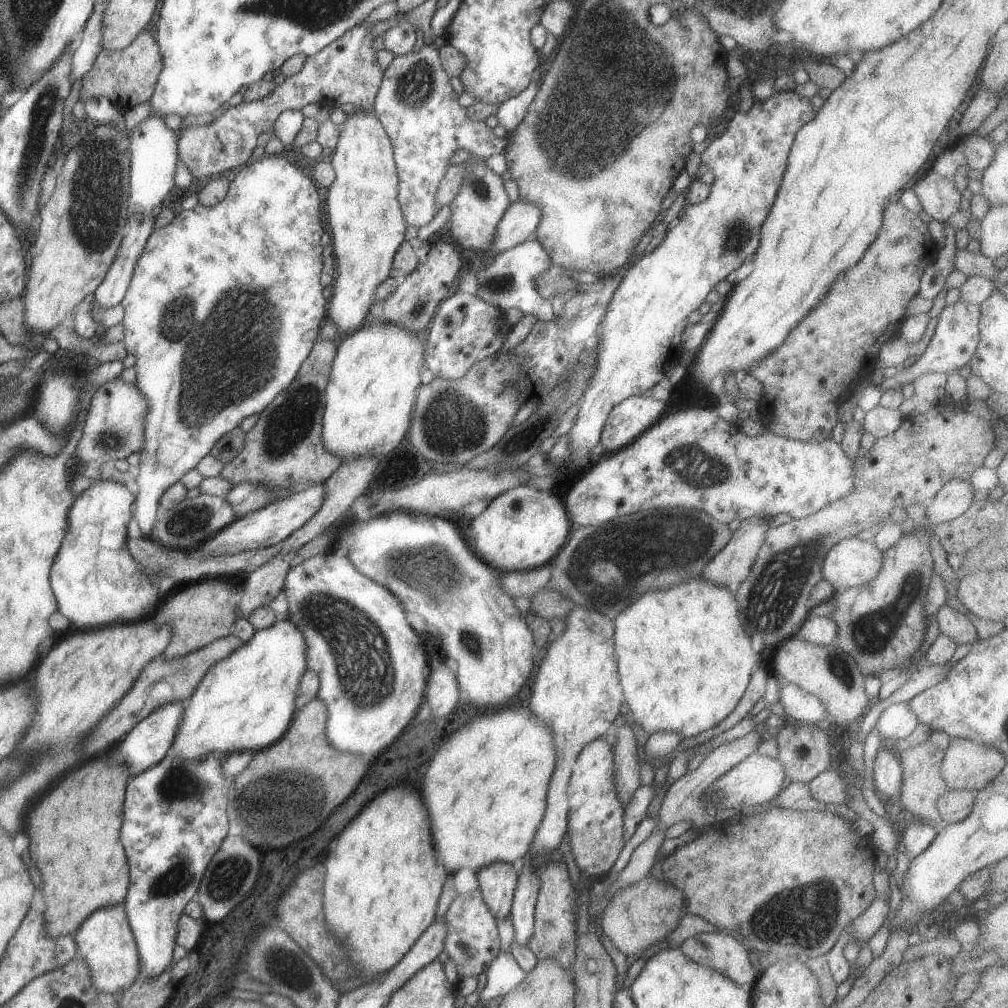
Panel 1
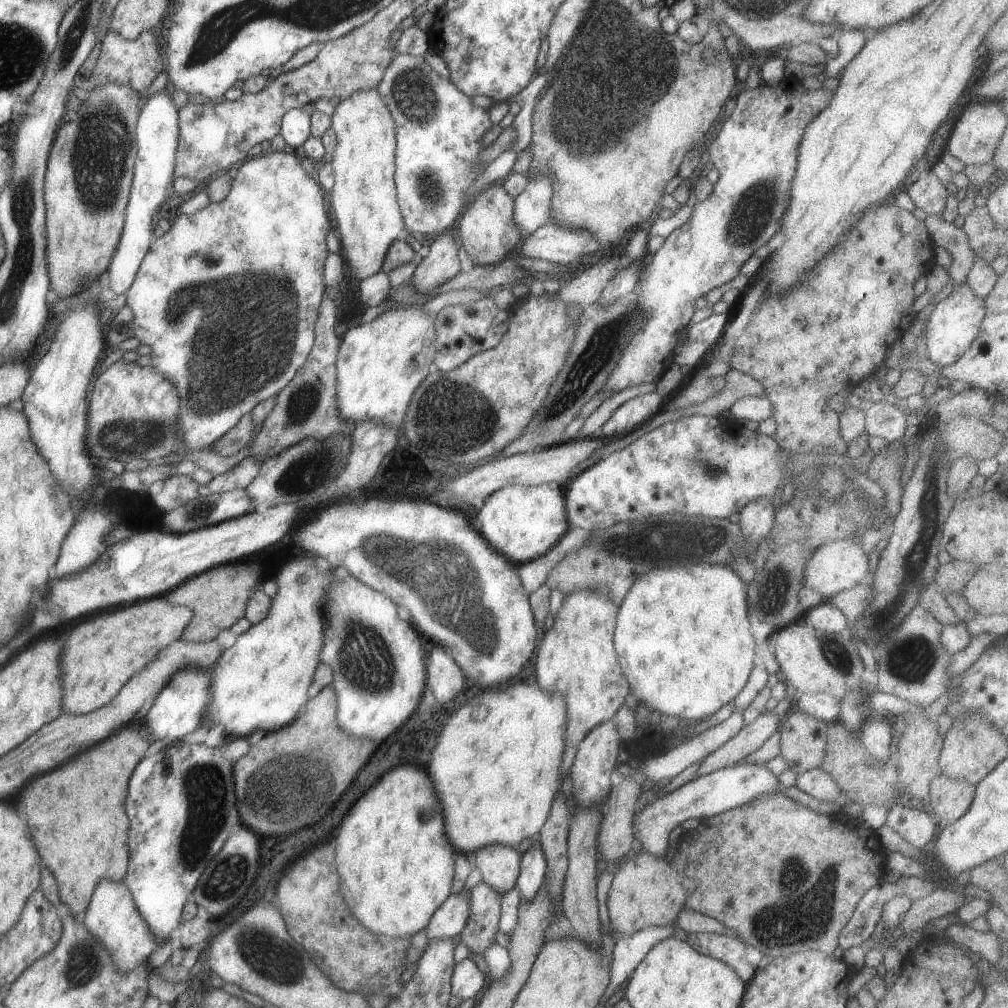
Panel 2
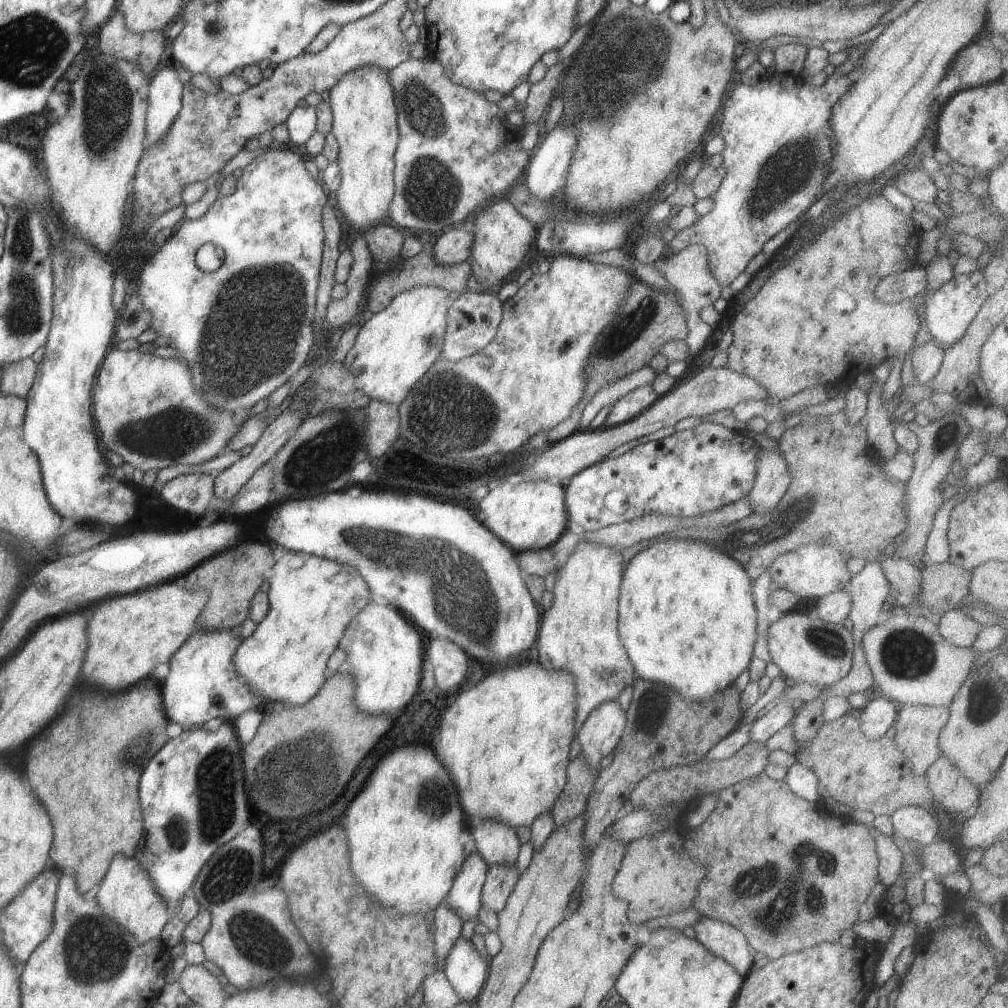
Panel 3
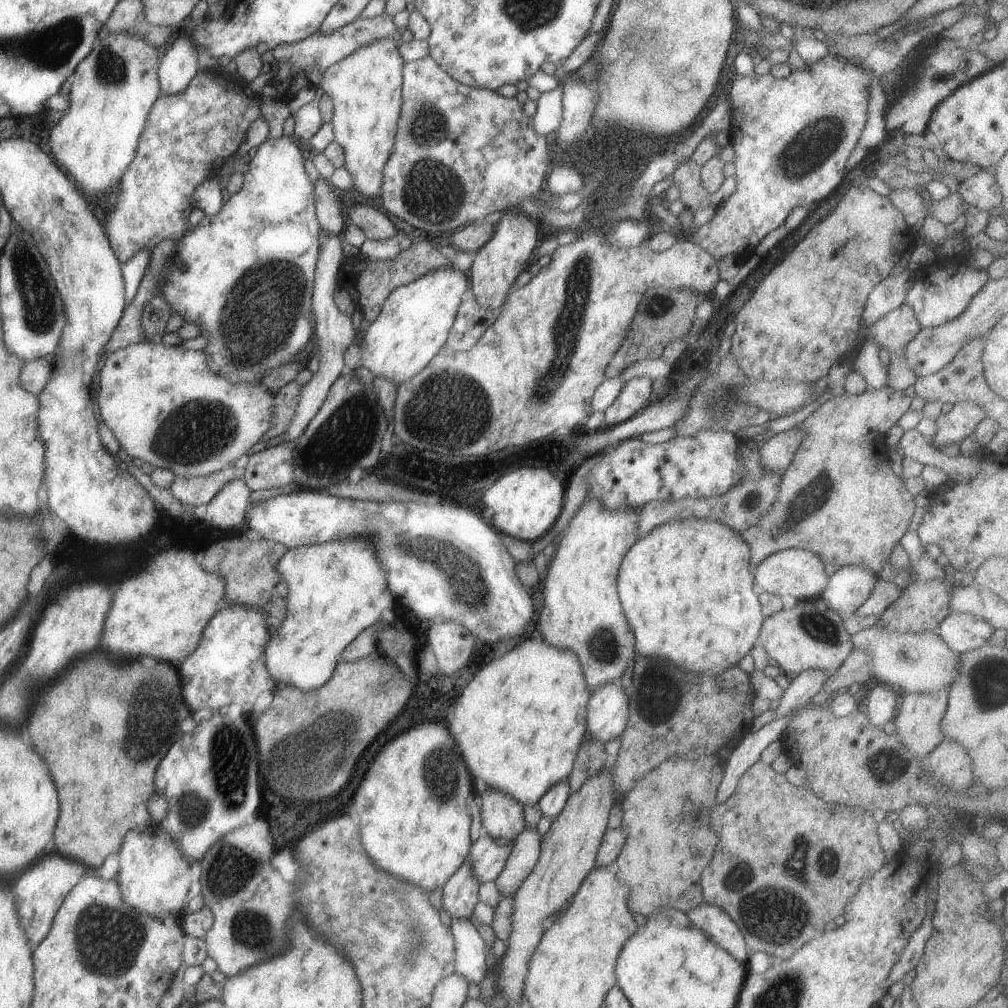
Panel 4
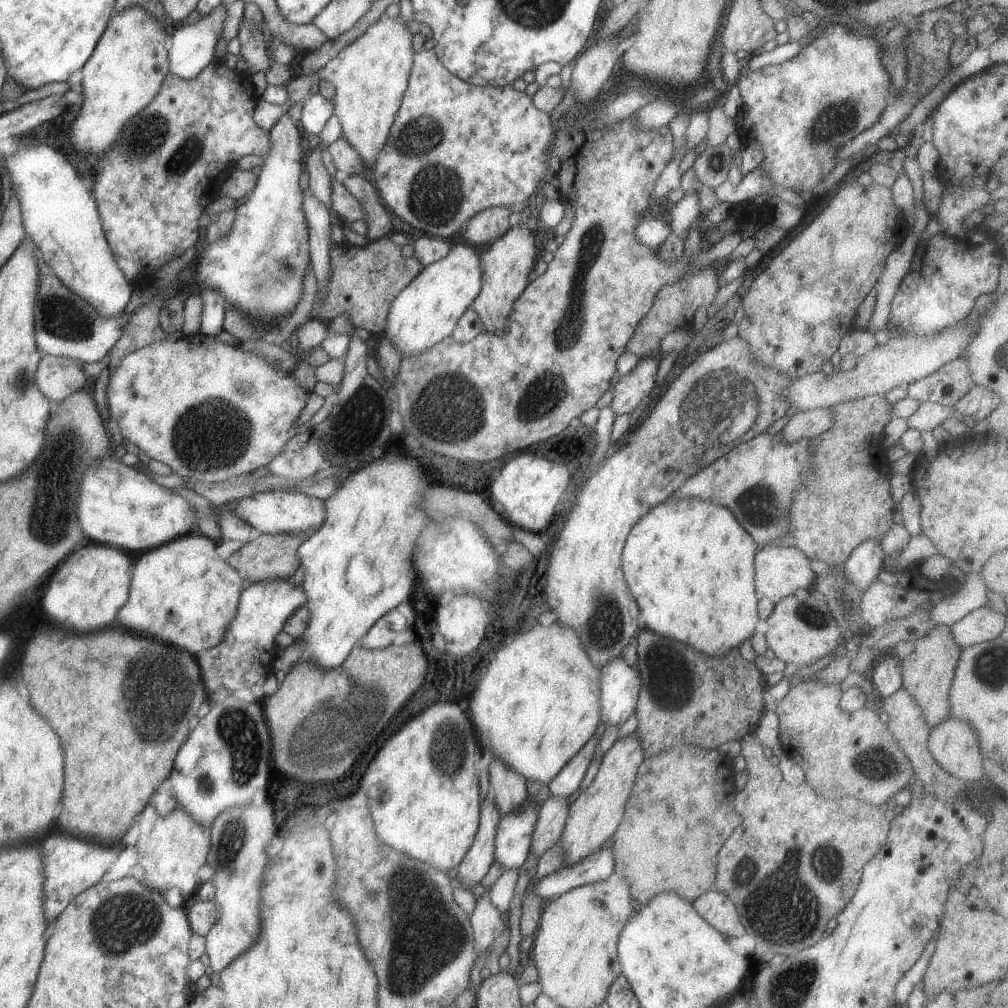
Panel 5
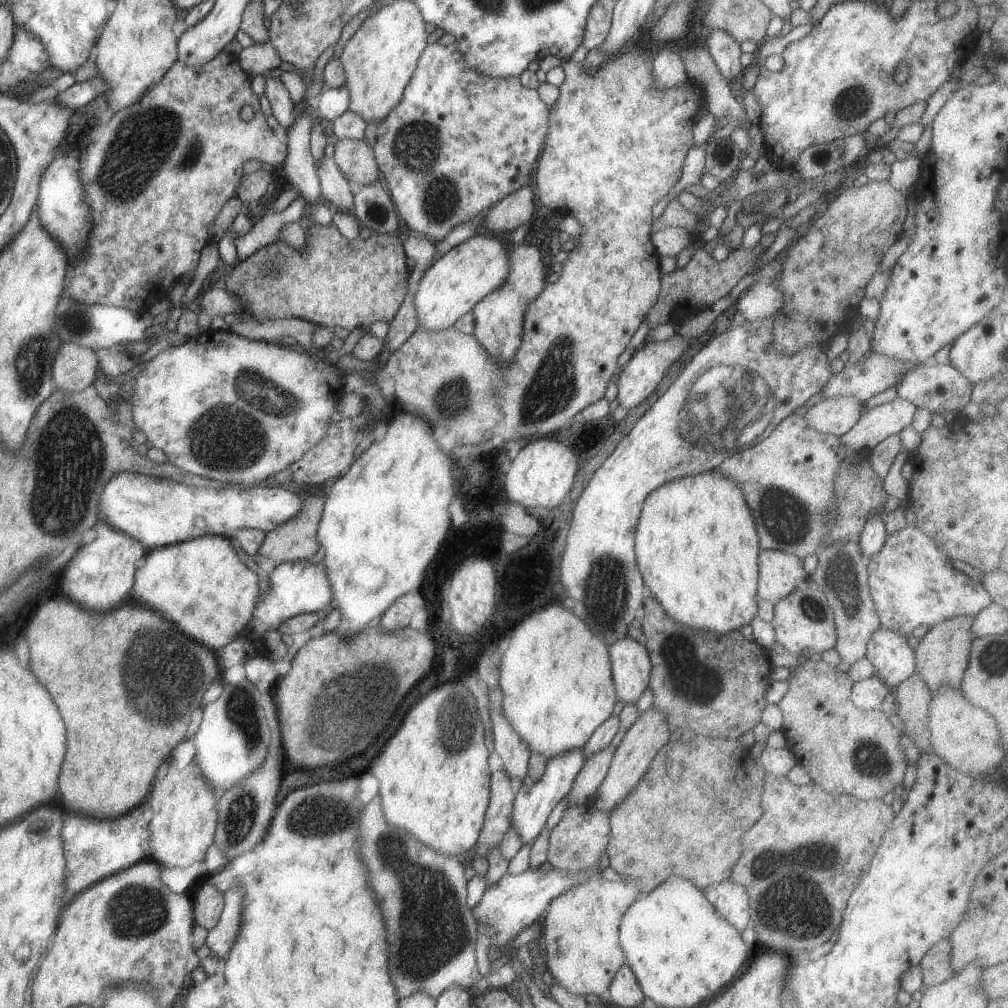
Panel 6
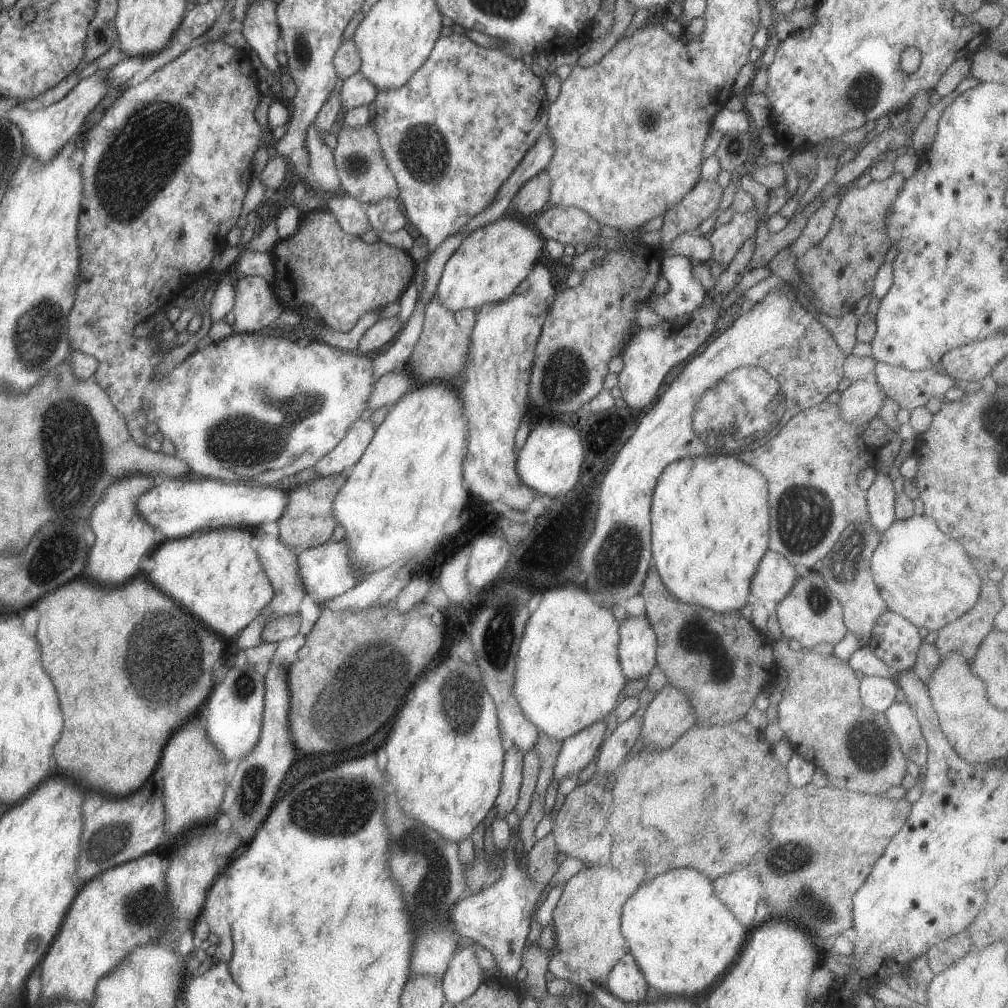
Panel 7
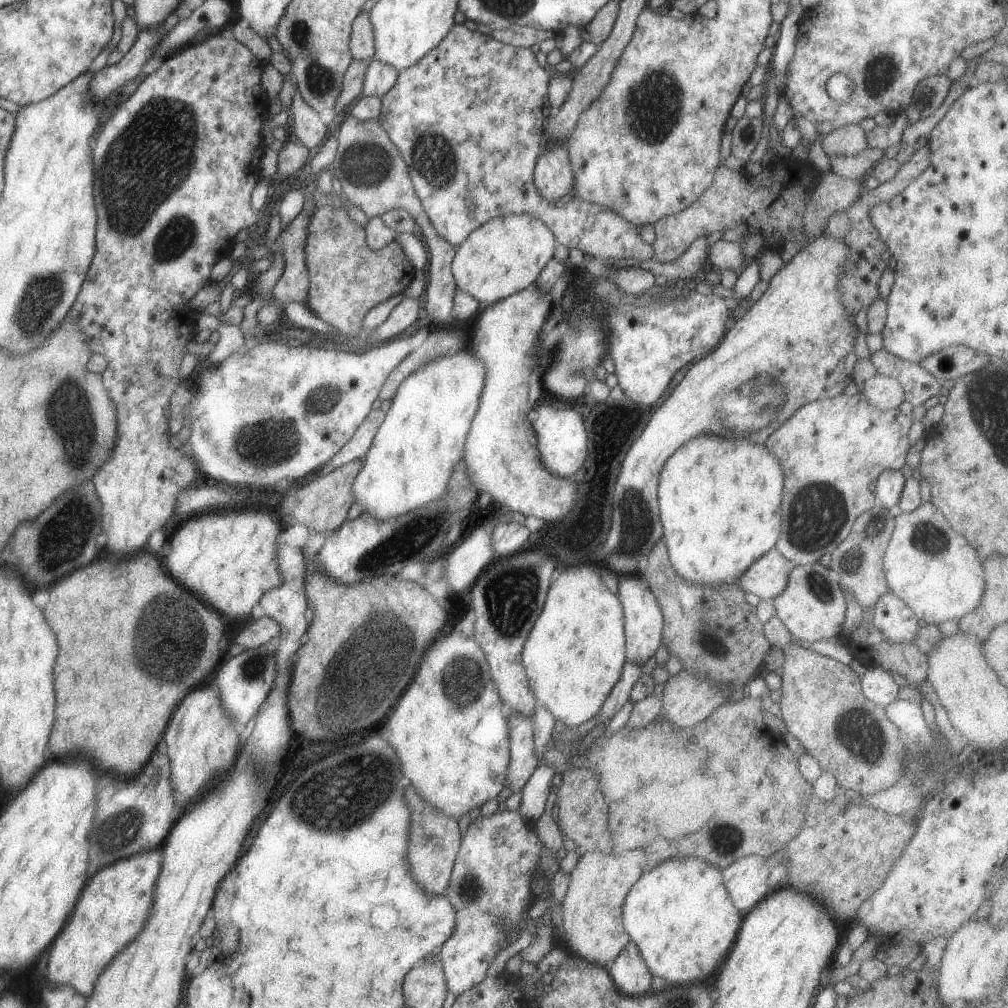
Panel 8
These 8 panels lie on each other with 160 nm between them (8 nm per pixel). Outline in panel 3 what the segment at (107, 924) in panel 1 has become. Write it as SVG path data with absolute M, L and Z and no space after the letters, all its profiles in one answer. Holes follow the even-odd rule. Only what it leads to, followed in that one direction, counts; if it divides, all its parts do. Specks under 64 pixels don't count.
M115 856L97 893L97 901L106 916L133 932L141 943L160 938L164 925L172 919L173 908L159 895L150 873L136 857Z

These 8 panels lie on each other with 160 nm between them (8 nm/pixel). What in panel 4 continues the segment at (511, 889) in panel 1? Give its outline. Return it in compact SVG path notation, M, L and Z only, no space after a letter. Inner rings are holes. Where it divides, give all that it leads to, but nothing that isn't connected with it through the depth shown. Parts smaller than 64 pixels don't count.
M486 787L480 796L479 807L487 834L498 842L514 844L526 827L523 806L507 792L494 787Z

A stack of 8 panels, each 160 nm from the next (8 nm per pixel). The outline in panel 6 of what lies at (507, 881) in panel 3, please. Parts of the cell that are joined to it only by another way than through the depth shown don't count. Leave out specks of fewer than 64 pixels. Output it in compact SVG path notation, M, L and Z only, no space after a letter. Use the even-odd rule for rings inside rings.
M608 745L586 759L581 773L575 778L572 790L566 796L569 798L568 807L586 804L588 798L595 794L608 774L616 749L617 747Z

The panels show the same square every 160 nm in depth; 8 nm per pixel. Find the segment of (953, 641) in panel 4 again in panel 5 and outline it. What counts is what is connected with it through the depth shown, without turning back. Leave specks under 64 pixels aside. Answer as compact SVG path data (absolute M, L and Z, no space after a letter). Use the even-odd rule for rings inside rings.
M988 606L969 612L951 625L951 635L964 648L1000 637L1006 626L1005 616Z

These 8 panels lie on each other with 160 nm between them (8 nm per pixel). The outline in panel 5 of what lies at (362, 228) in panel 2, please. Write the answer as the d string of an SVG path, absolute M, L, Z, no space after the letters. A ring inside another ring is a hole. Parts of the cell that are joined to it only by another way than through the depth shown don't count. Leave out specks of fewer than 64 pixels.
M400 16L382 17L319 71L320 78L318 80L320 82L328 81L334 86L334 115L340 120L342 137L350 142L354 152L358 152L367 175L372 172L378 154L382 152L382 148L385 148L386 142L388 142L390 128L396 120L408 87L410 72L414 65L412 38L414 36Z

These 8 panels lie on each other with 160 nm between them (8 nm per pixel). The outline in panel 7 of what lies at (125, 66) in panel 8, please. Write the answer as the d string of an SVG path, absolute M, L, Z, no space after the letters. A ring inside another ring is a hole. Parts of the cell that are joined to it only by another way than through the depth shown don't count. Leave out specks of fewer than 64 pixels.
M98 69L91 76L81 79L78 85L59 102L37 111L16 106L11 108L4 117L18 125L24 136L26 149L39 160L39 163L44 164L53 159L53 156L57 155L64 145L72 141L72 136L79 132L82 124L86 122L86 116L92 113L92 110L102 102L102 98L108 94L110 90L108 78L108 69Z

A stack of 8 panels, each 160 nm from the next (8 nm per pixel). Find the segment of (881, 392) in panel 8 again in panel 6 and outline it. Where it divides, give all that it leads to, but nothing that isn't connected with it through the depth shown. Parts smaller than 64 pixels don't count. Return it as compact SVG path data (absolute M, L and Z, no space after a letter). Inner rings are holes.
M855 396L830 397L811 406L804 415L807 423L818 432L841 437L867 412L864 402Z

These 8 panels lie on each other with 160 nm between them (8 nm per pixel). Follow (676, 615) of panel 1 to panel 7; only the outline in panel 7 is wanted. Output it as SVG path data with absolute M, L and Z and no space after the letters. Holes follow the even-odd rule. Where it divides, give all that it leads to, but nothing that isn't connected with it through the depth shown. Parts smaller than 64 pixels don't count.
M714 452L706 456L688 457L670 463L658 477L656 486L652 493L651 506L651 551L653 554L652 567L659 572L663 583L671 595L686 604L697 604L709 608L715 613L740 611L740 608L748 603L750 594L750 583L756 574L756 569L762 560L762 556L768 551L768 540L770 540L770 506L768 483L762 473L750 464L742 462L737 455L730 456L729 453Z

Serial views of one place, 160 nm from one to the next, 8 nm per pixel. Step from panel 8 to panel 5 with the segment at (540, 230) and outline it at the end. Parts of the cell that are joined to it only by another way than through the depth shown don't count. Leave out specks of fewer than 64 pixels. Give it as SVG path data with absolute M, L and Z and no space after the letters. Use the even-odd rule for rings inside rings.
M462 239L456 241L447 256L424 267L419 276L392 300L382 337L395 344L402 359L420 354L453 334L459 318L482 289L480 251L481 249L470 246Z

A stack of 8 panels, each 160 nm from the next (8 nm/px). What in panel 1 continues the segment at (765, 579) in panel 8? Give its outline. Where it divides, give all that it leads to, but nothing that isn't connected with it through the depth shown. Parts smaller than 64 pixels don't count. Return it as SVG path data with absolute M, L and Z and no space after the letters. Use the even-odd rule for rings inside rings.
M856 536L830 548L821 564L821 578L828 580L836 592L859 587L877 575L882 563L883 551L874 541Z

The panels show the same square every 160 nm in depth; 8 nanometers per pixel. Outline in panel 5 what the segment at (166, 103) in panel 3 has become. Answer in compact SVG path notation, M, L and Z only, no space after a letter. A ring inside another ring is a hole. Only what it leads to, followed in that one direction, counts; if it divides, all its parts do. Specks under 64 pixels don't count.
M221 5L207 16L200 18L196 24L176 26L171 38L170 74L184 80L191 80L216 60L215 48L222 37L226 16L228 16L226 6Z

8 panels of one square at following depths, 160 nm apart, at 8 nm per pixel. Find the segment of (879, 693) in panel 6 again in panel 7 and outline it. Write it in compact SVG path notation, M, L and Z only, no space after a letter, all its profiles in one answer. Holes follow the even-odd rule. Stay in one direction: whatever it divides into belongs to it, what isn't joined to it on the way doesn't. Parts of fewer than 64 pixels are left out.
M864 674L859 689L861 701L869 709L884 713L896 700L899 686L896 680Z

